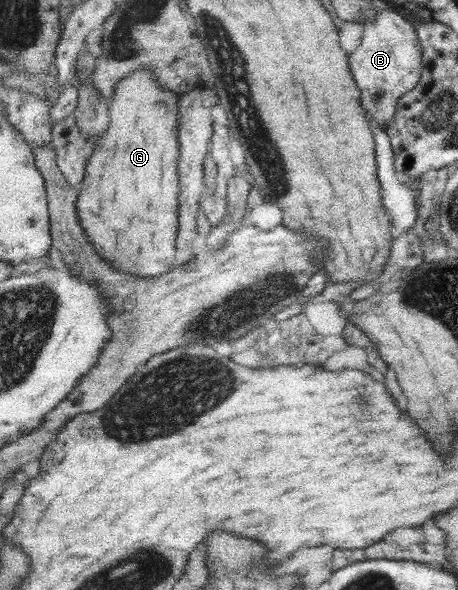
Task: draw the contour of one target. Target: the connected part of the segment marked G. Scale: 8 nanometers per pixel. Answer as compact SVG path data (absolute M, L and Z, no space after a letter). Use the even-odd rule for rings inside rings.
M141 69L122 78L113 99L108 101L111 122L90 158L77 208L81 226L98 254L121 272L141 277L159 276L179 263L176 250L180 230L180 102L181 96L162 86L151 69Z

